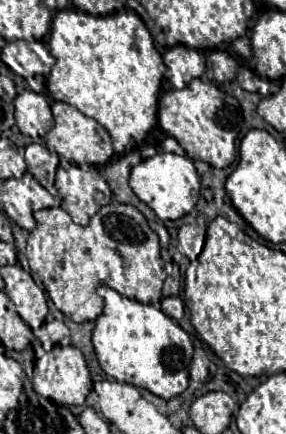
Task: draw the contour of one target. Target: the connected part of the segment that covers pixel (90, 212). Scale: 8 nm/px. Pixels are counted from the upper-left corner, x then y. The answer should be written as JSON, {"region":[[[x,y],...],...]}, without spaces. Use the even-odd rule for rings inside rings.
{"region":[[[76,164],[68,169],[58,167],[56,191],[62,197],[62,209],[68,211],[78,225],[88,225],[98,209],[112,201],[108,183],[92,165],[88,169]]]}

